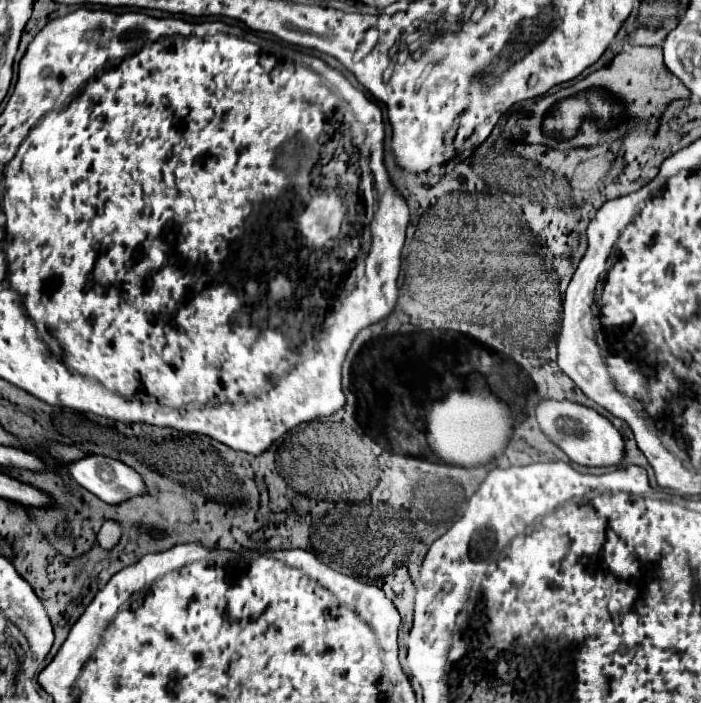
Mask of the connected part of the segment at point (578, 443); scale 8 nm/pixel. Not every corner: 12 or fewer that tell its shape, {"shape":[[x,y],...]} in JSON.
{"shape":[[542,400],[542,432],[572,462],[618,466],[622,434],[596,410]]}

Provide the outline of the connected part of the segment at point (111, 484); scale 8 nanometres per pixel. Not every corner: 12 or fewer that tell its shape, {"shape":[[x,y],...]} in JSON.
{"shape":[[86,456],[56,468],[108,504],[146,494],[124,462]]}

